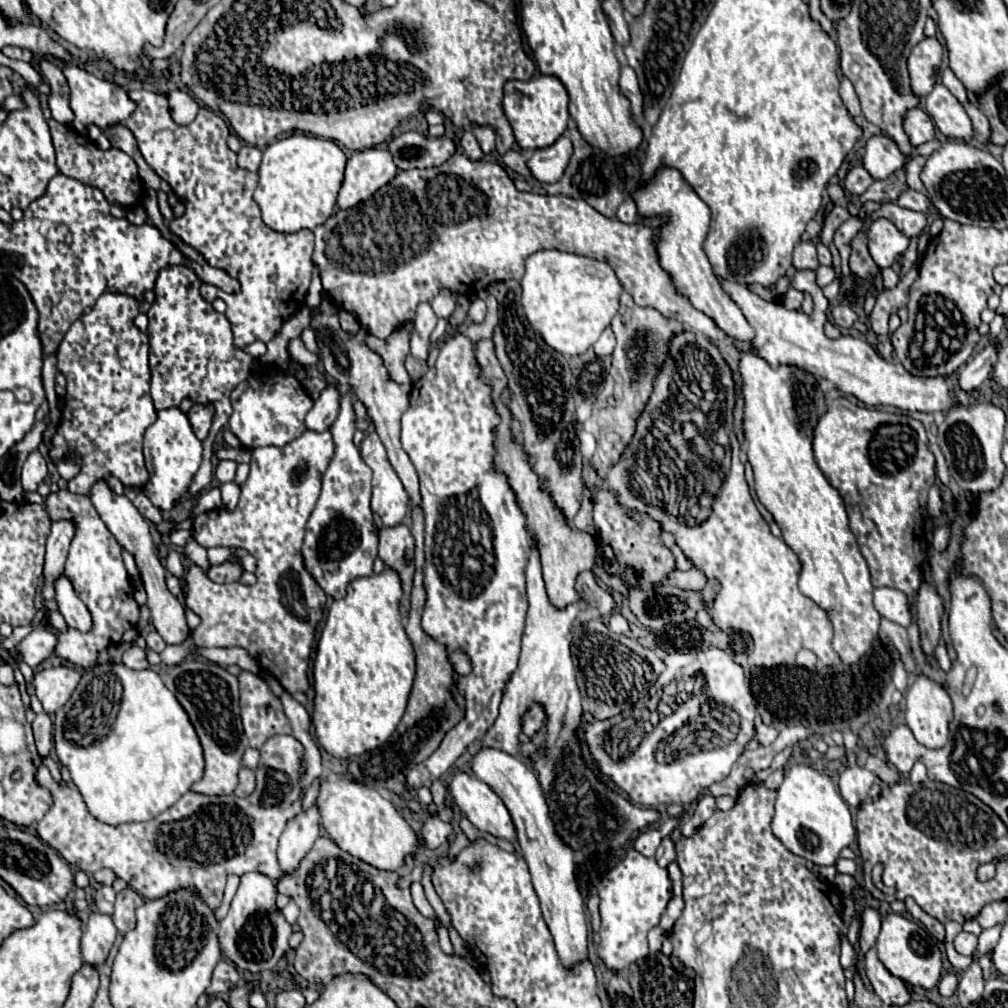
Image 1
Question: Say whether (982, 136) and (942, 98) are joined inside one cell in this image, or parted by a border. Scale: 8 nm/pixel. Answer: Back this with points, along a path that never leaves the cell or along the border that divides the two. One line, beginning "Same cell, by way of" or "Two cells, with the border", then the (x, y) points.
Two cells, with the border (962, 103), (965, 112), (967, 112), (969, 118), (971, 119), (971, 124), (974, 130), (974, 134), (972, 137), (973, 142)

